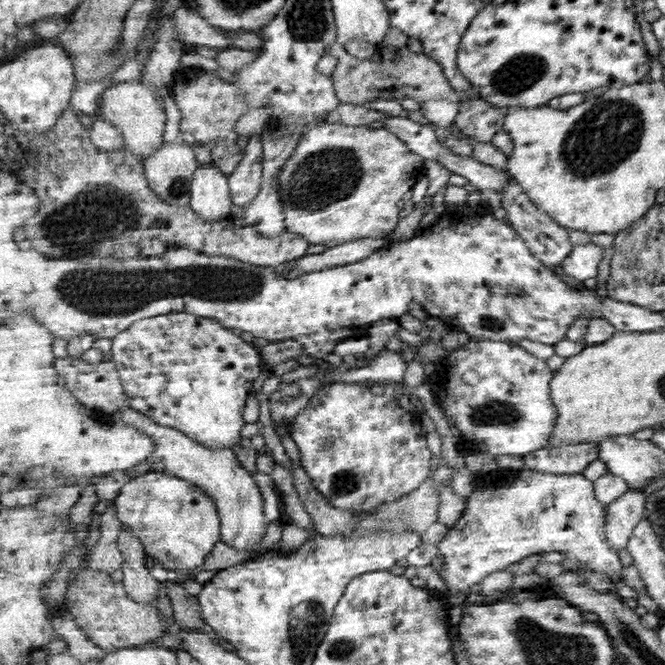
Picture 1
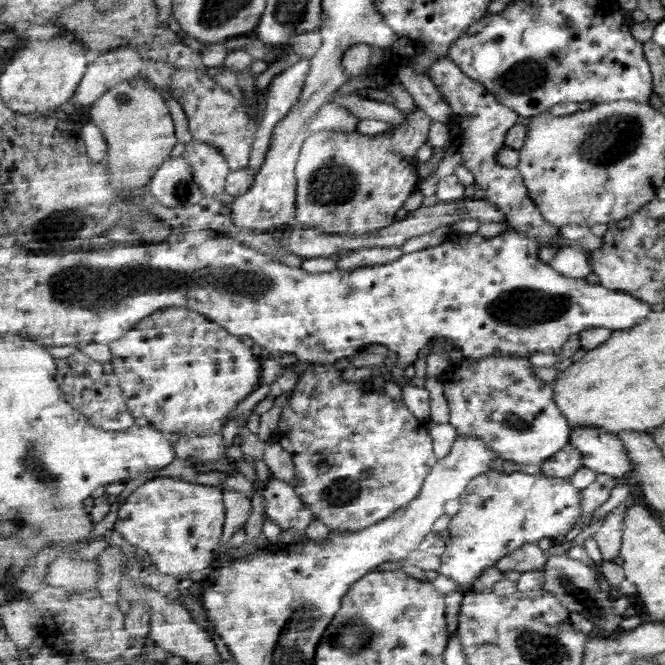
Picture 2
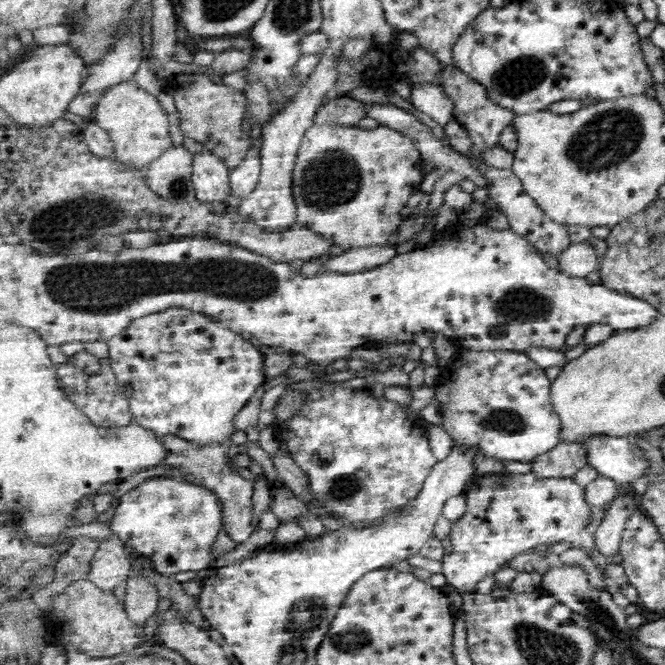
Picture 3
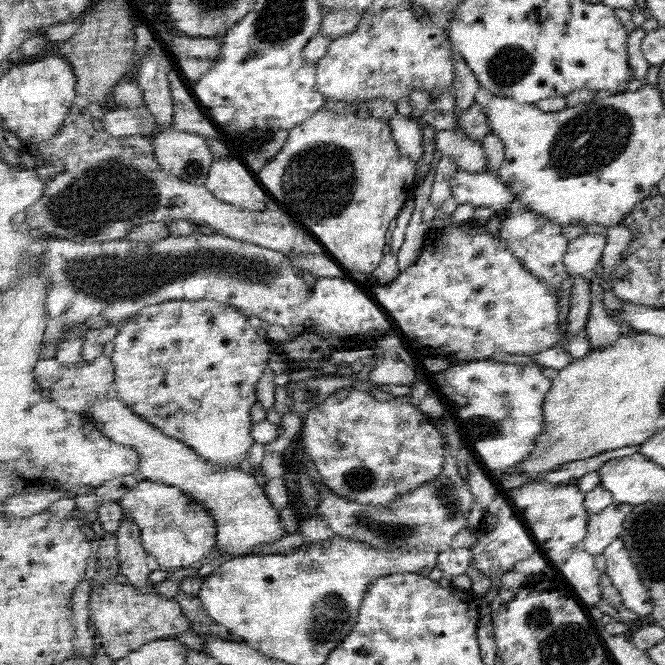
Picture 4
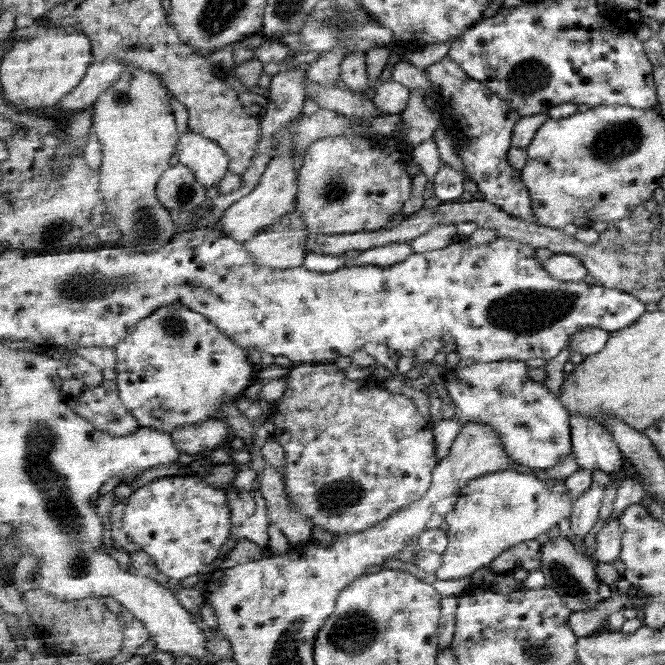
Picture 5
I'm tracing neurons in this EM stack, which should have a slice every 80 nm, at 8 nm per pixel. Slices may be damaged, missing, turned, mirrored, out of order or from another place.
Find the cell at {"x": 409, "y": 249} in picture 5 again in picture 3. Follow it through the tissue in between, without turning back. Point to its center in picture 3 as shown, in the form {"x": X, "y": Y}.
{"x": 354, "y": 261}

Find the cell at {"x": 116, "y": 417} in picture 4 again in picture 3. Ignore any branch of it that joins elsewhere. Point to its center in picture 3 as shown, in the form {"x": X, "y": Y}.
{"x": 208, "y": 466}

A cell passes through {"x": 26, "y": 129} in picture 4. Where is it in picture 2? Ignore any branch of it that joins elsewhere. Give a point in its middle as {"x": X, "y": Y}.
{"x": 44, "y": 75}

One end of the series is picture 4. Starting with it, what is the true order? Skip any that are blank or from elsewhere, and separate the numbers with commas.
4, 1, 3, 2, 5

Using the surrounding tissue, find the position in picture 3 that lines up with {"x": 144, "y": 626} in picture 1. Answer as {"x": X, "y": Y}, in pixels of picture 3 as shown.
{"x": 142, "y": 631}

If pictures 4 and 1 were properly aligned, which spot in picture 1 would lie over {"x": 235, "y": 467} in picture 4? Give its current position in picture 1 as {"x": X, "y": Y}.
{"x": 234, "y": 464}

